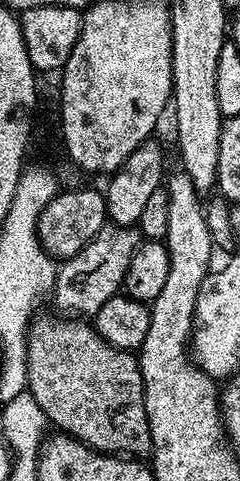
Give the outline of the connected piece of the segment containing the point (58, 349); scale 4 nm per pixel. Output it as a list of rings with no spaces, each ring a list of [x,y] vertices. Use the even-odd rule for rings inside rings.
[[[53,314],[54,316],[35,315],[30,331],[26,338],[26,365],[28,366],[28,374],[26,375],[26,383],[28,391],[32,394],[32,398],[36,398],[36,402],[40,402],[40,410],[44,410],[47,421],[51,425],[54,424],[59,433],[67,436],[74,436],[81,444],[86,444],[90,448],[95,448],[97,452],[108,452],[111,454],[125,454],[130,458],[146,458],[152,452],[152,438],[150,437],[150,419],[146,413],[146,393],[142,383],[142,370],[138,366],[138,356],[133,351],[126,351],[120,348],[114,348],[97,332],[93,323],[87,322],[82,318],[67,318],[62,314]]]

